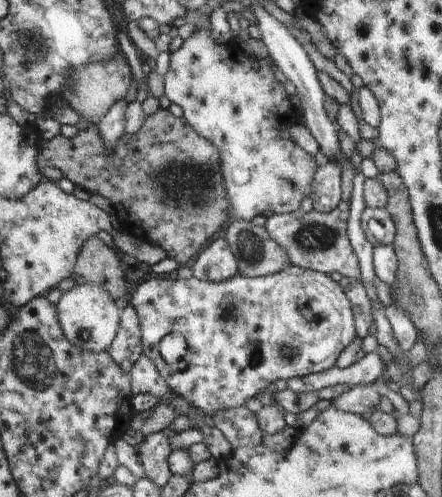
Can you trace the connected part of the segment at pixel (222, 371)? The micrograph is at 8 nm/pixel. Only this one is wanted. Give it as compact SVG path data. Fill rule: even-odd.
M297 266L284 267L278 273L272 275L264 275L261 277L250 278L240 273L236 273L232 279L226 281L210 282L201 281L192 277L191 279L150 279L150 281L137 282L132 288L132 297L130 303L134 307L141 328L142 352L143 356L152 361L152 365L156 367L156 371L160 373L160 377L166 381L166 385L170 387L170 391L178 397L182 397L192 406L202 409L206 415L214 417L216 411L224 411L224 409L232 409L238 406L245 406L245 402L254 395L262 393L270 383L275 383L279 379L287 381L296 377L305 377L306 375L321 373L336 366L340 353L356 339L354 317L350 309L350 303L342 291L339 283L334 282L329 275L325 275L313 270L303 269ZM178 333L184 337L186 341L186 349L188 352L181 361L176 365L169 365L160 356L158 345L162 337L166 335Z

